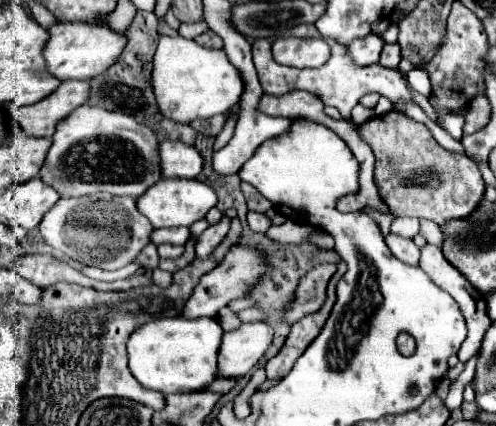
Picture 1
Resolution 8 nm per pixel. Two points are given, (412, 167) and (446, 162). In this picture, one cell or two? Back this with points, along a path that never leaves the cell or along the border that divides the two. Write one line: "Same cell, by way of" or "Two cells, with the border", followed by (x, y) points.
Same cell, by way of (429, 161)

